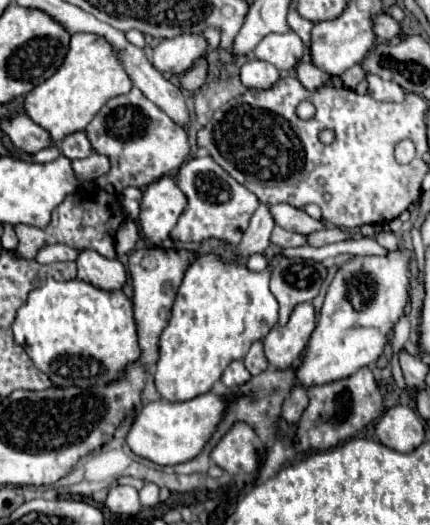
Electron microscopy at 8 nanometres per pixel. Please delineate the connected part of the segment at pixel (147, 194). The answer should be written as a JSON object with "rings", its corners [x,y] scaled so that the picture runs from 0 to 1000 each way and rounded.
{"rings":[[[381,335],[367,347],[353,347],[330,370],[321,446],[344,465],[377,465],[395,450],[395,438],[409,430],[428,396],[433,373],[414,362],[405,335]]]}

